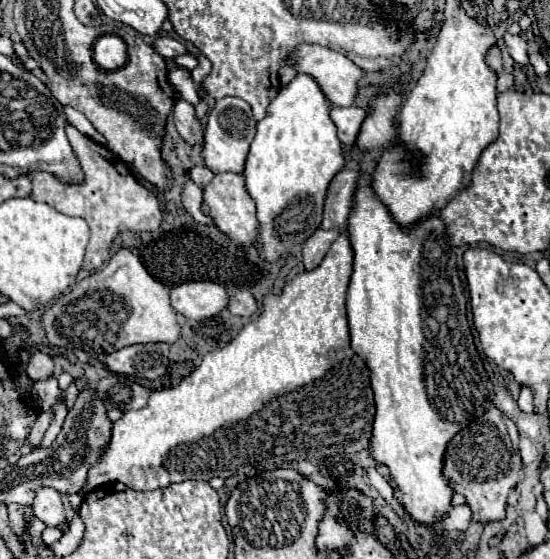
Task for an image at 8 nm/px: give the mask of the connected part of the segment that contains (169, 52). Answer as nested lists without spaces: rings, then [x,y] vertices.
[[[157,36],[157,38],[153,40],[153,48],[155,48],[155,52],[157,52],[159,56],[163,56],[163,58],[175,58],[175,56],[187,52],[187,48],[185,48],[181,42],[177,42],[177,40],[169,38],[169,36]]]

